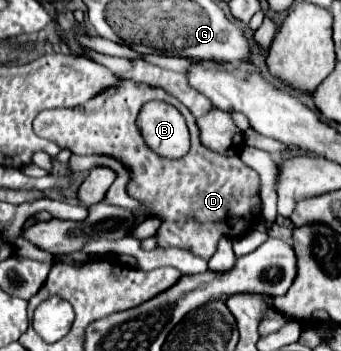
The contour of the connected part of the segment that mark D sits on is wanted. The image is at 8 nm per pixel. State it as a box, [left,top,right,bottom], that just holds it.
[33,79,263,261]

